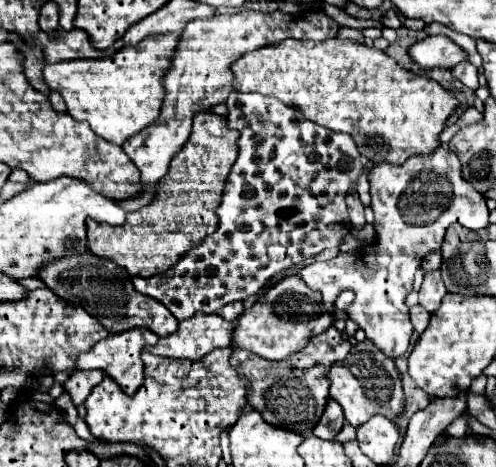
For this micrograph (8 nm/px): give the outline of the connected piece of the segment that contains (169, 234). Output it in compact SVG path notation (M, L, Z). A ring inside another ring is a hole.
M210 111L198 113L188 141L172 159L164 179L156 185L154 201L130 213L128 223L118 227L88 219L88 249L98 257L116 261L130 277L152 277L166 271L192 243L200 243L204 235L216 229L214 209L220 203L226 175L238 155L236 139L238 135L224 127L224 117Z

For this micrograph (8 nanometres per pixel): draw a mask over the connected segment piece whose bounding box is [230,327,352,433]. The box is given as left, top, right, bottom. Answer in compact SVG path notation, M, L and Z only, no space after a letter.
M330 327L326 333L316 335L308 341L308 345L300 351L296 351L292 357L282 361L268 361L260 359L258 355L252 355L244 349L232 351L232 367L246 375L250 379L248 389L248 403L262 413L264 421L276 427L294 429L298 433L306 433L318 423L322 411L324 411L324 399L328 399L328 367L334 361L340 361L350 351L350 341L346 341L338 329Z

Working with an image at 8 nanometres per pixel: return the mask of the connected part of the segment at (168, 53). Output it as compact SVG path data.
M152 35L142 39L136 47L122 47L104 59L46 63L42 75L46 85L52 91L58 91L66 101L68 115L76 121L88 121L98 137L122 145L158 117L164 97L160 79L172 61L176 43L178 35Z

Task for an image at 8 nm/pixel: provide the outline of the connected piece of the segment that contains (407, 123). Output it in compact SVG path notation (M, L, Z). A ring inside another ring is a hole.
M284 39L280 43L244 53L236 63L232 63L232 73L236 91L256 91L276 97L300 111L306 119L332 131L352 135L356 145L360 147L360 153L374 163L400 165L410 155L432 153L440 145L438 135L444 129L448 115L458 107L456 97L440 83L406 71L392 57L384 55L384 51L378 51L376 47L366 47L364 43L356 41L326 39L314 43Z

